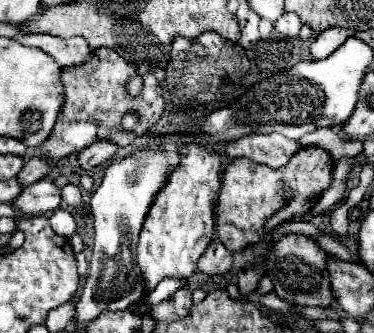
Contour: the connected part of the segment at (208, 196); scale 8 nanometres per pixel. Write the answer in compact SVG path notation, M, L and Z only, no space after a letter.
M180 144L180 164L156 194L144 218L138 240L138 266L146 290L156 288L162 278L190 278L200 256L214 238L214 204L220 190L220 154L202 144Z

